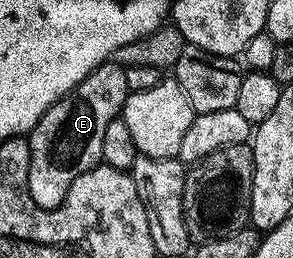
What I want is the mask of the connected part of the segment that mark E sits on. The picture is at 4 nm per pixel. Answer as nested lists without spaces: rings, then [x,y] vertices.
[[[115,61],[98,65],[70,94],[64,95],[34,125],[27,136],[30,145],[30,197],[42,209],[49,211],[62,201],[74,185],[74,177],[82,177],[90,169],[101,166],[102,141],[106,125],[123,112],[129,97],[124,68]]]

